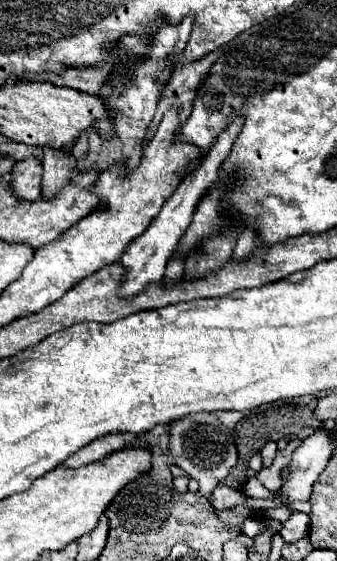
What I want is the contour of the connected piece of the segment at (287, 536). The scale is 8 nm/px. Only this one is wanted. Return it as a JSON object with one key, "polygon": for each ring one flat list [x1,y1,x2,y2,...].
{"polygon":[[293,512,291,518,283,524,281,538,285,542,297,542,309,534,309,516,301,512]]}

